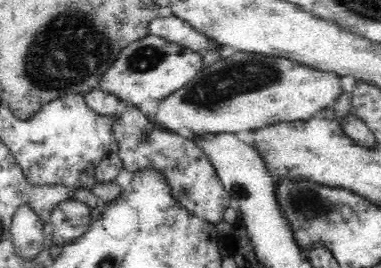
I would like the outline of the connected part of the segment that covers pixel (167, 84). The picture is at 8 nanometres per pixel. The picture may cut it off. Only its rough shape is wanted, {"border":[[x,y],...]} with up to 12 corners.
{"border":[[146,35],[98,88],[140,107],[187,85],[203,52]]}

